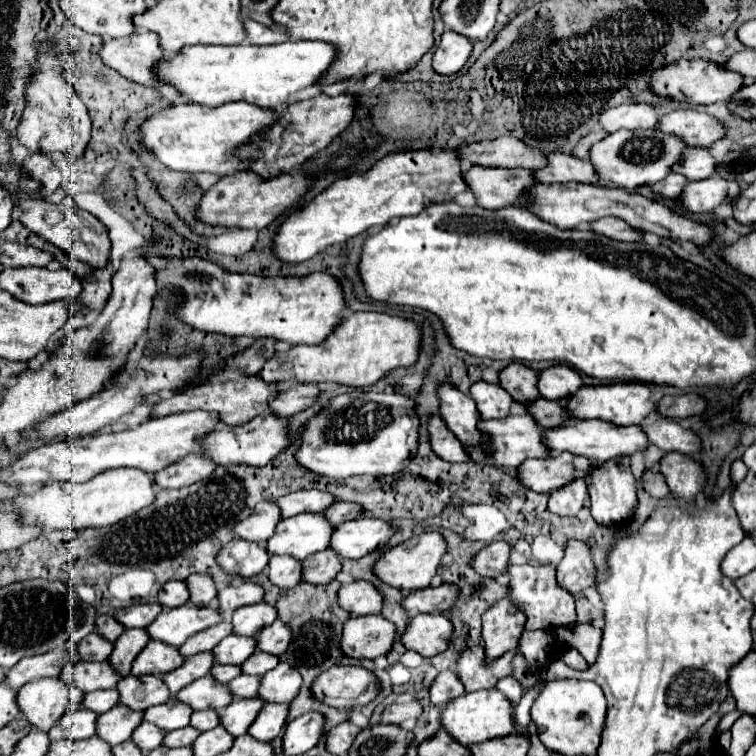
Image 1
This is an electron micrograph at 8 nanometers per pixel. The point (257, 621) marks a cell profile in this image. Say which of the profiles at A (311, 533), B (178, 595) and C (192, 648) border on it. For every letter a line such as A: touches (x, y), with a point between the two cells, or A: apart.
A: apart
B: apart
C: touches (233, 625)

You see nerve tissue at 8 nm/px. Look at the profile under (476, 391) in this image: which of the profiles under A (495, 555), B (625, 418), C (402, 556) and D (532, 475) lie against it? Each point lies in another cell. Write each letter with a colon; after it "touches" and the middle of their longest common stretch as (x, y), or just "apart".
A: apart
B: apart
C: apart
D: apart

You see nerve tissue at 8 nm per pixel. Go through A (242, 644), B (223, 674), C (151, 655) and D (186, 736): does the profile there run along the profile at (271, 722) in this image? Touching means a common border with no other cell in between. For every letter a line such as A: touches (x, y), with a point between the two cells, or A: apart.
A: apart
B: apart
C: apart
D: apart

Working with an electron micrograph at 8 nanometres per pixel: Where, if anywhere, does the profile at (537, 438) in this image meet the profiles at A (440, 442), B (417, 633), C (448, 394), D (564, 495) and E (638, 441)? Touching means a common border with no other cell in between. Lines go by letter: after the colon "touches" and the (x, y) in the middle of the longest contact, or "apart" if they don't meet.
A: touches (468, 452)
B: apart
C: touches (484, 432)
D: apart
E: touches (545, 442)

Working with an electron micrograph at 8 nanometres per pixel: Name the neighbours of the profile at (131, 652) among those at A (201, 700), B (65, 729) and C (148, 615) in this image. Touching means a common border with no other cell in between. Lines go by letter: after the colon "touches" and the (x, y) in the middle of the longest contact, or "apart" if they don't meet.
A: apart
B: apart
C: touches (135, 627)

